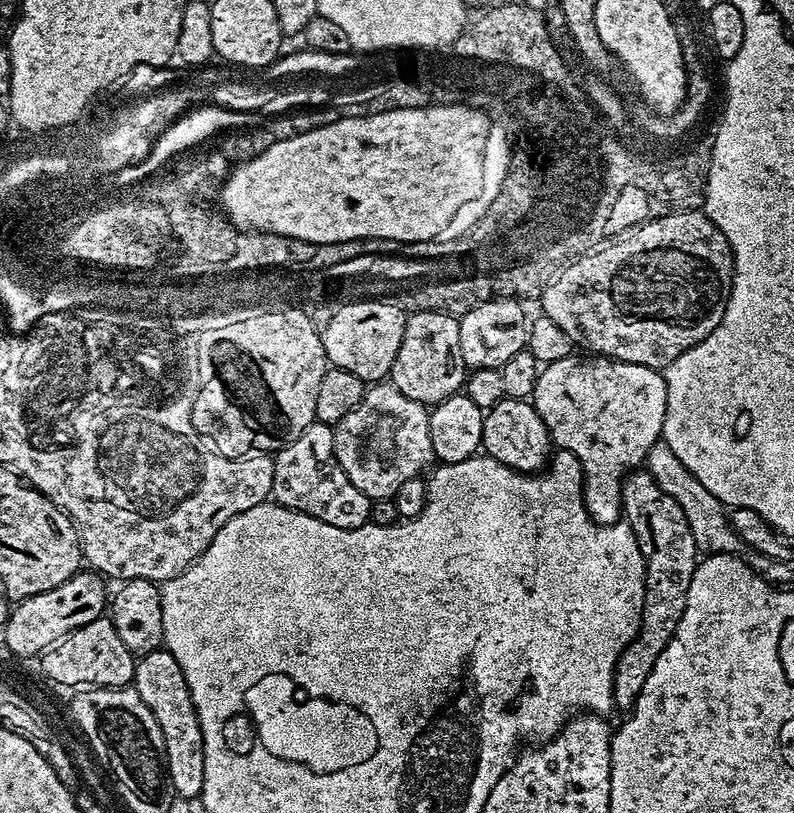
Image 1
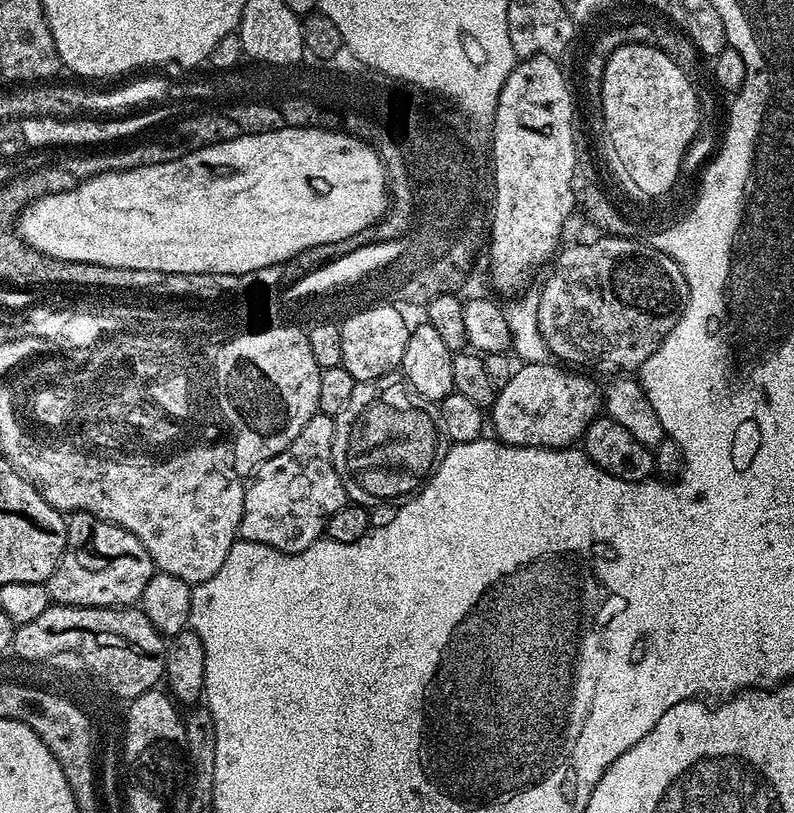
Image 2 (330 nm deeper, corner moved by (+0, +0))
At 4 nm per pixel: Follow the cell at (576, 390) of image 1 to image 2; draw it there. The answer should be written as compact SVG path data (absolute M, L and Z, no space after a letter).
M556 362L521 363L513 371L510 382L498 389L490 409L490 428L496 431L493 432L495 439L517 444L519 448L575 445L601 411L602 392L596 389L594 381L584 376L571 376L567 371L571 372Z

